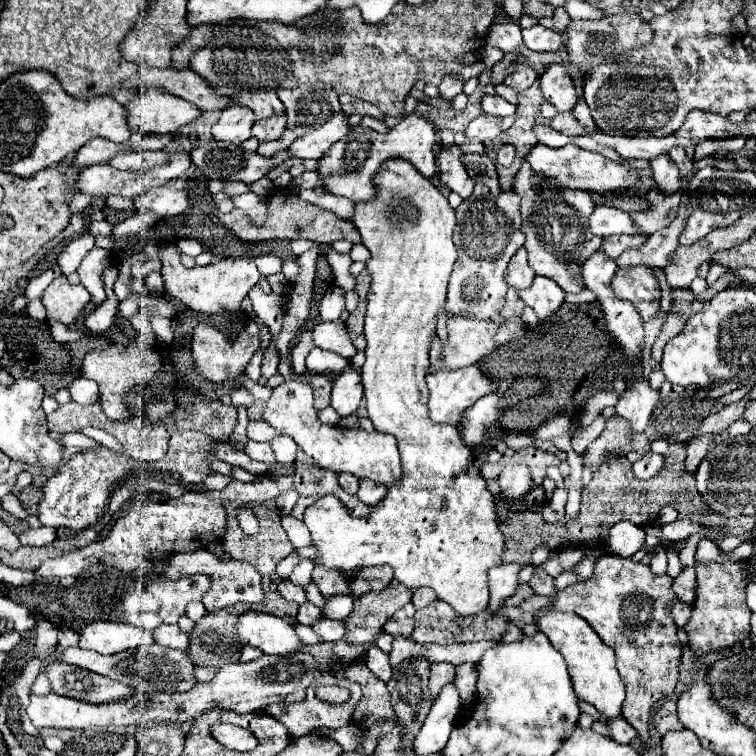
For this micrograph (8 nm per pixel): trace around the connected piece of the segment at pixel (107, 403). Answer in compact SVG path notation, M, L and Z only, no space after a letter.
M110 344L108 348L88 352L82 360L82 376L88 380L94 380L100 388L100 400L102 408L108 418L112 420L126 420L128 410L124 404L124 394L136 386L150 382L154 378L154 372L160 368L160 360L152 356L154 352L150 350L140 350L136 344Z

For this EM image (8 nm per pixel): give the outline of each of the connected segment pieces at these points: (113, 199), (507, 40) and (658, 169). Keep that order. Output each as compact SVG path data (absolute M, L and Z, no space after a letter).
M110 196L110 198L106 200L106 204L112 206L112 208L116 208L116 210L132 210L132 208L134 208L134 200L132 200L132 198L126 200L126 198L122 198L122 196Z
M518 22L492 24L488 30L488 36L486 36L486 44L502 50L504 54L522 46L522 32L520 32Z
M660 154L658 158L650 160L650 168L652 178L664 196L670 196L680 190L680 172L668 154Z

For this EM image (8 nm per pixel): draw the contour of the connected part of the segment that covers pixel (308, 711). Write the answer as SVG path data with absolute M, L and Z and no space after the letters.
M352 684L352 694L346 704L328 704L322 700L304 700L302 704L270 704L266 708L266 714L274 716L278 722L282 722L292 736L308 734L316 728L340 728L346 726L352 720L354 706L358 704L362 692L358 684Z

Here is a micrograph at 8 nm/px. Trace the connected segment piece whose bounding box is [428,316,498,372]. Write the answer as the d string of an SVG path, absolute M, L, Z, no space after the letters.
M450 316L448 342L442 346L442 358L430 364L428 372L440 372L442 368L454 370L476 364L496 348L496 328L498 326L494 322Z

